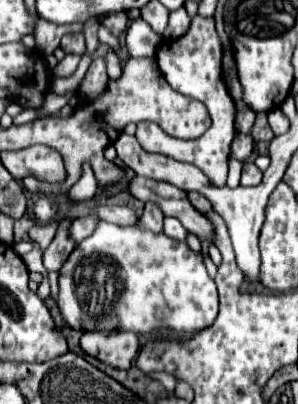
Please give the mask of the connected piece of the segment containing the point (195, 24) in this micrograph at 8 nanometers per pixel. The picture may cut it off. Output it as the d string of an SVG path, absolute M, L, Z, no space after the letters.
M196 16L192 18L190 30L176 38L176 40L164 40L158 54L156 54L158 68L164 76L164 80L170 84L172 90L192 96L200 100L212 118L212 126L198 138L198 140L178 140L168 136L160 126L154 122L138 122L136 138L144 150L150 152L160 152L166 154L178 162L188 162L200 168L214 186L226 186L226 176L228 176L228 152L230 144L236 138L236 126L234 126L234 116L236 116L236 104L226 88L224 74L222 74L222 42L214 26L214 18L202 18Z

